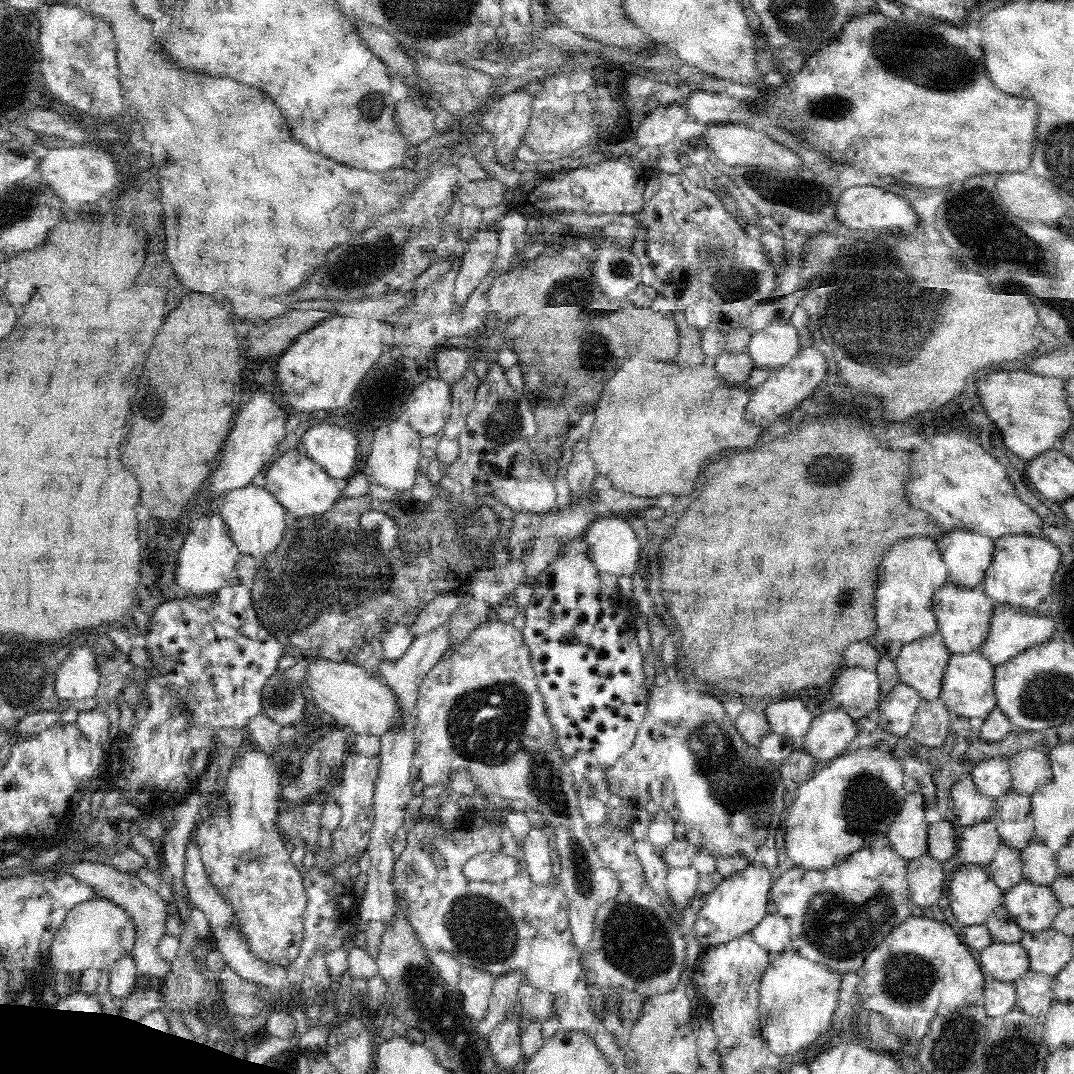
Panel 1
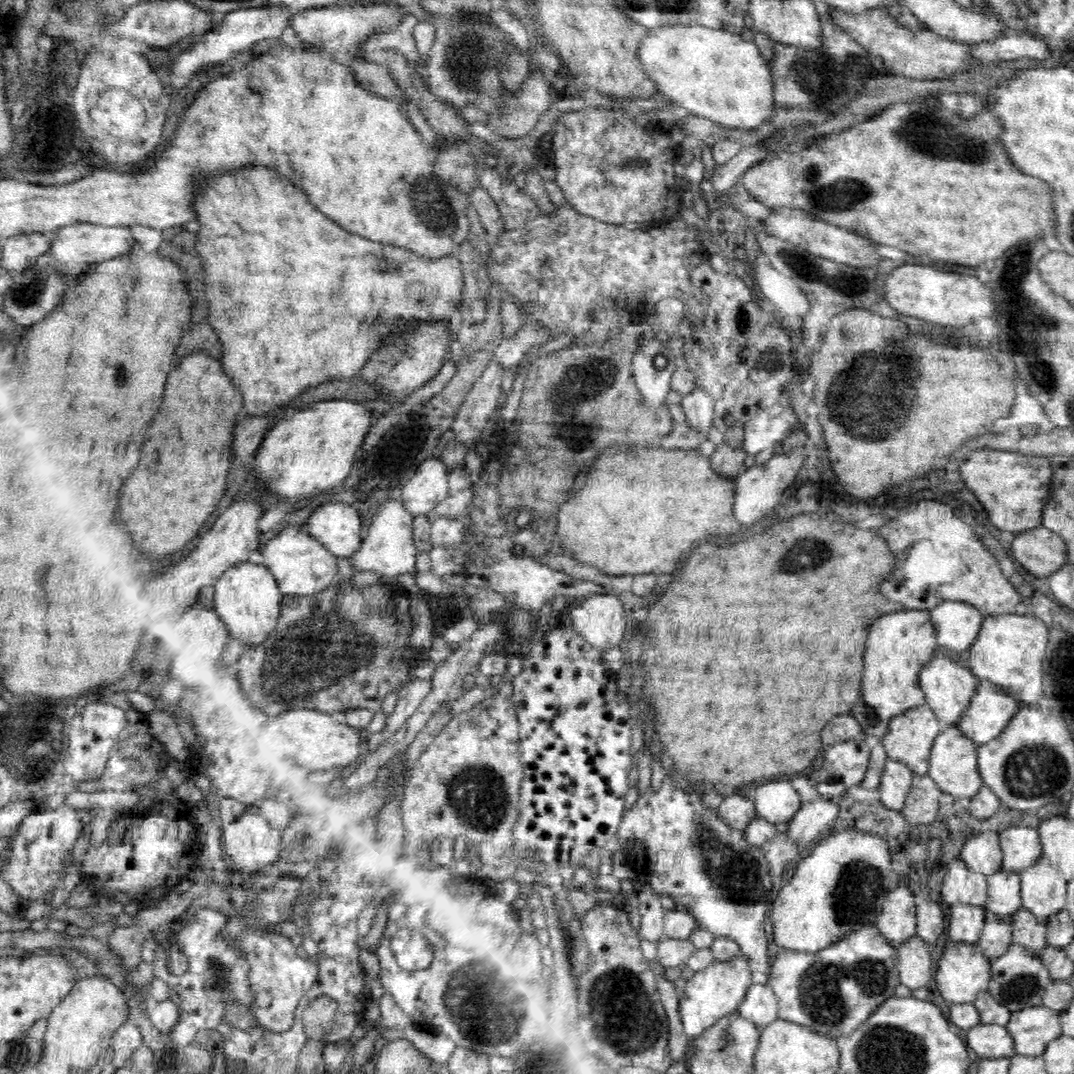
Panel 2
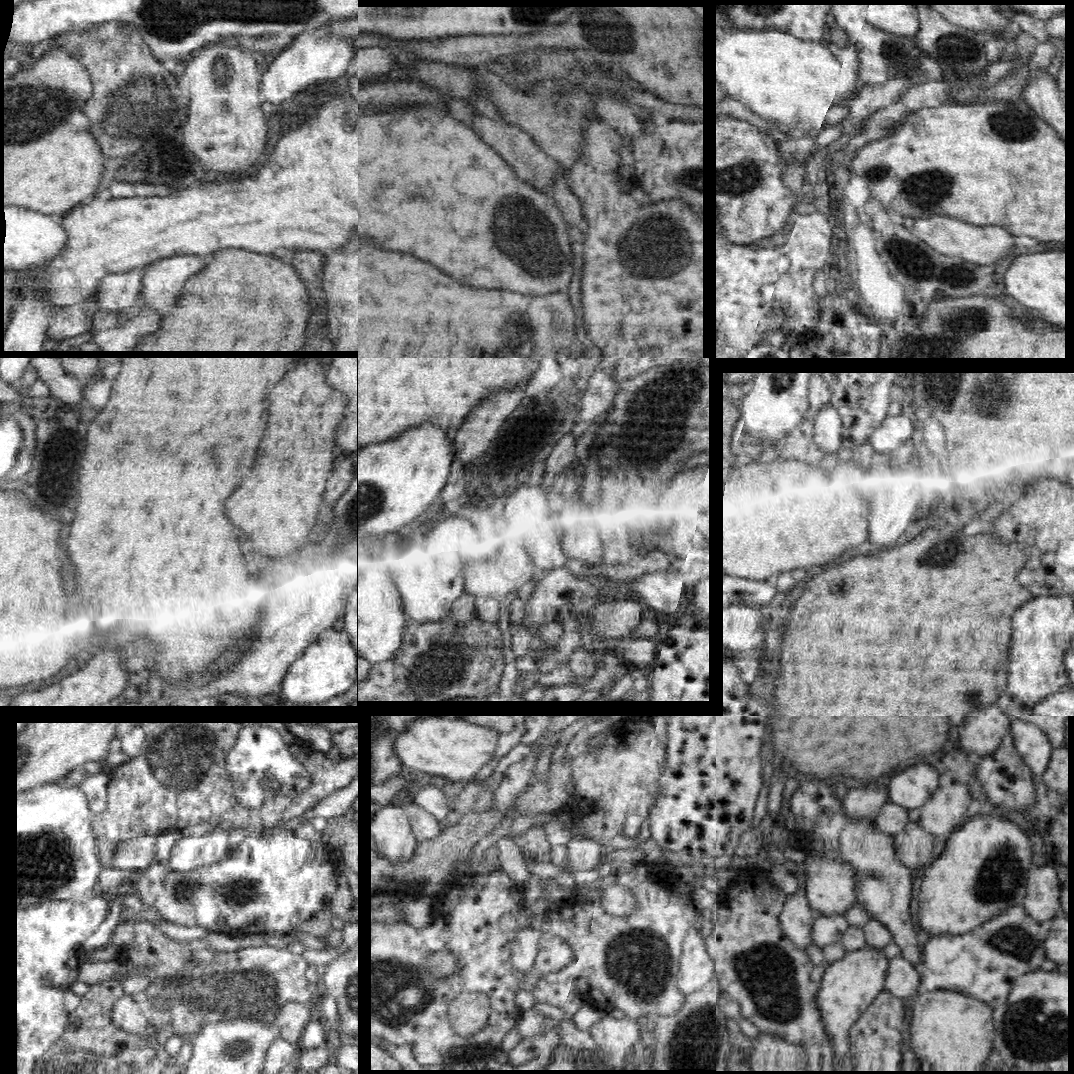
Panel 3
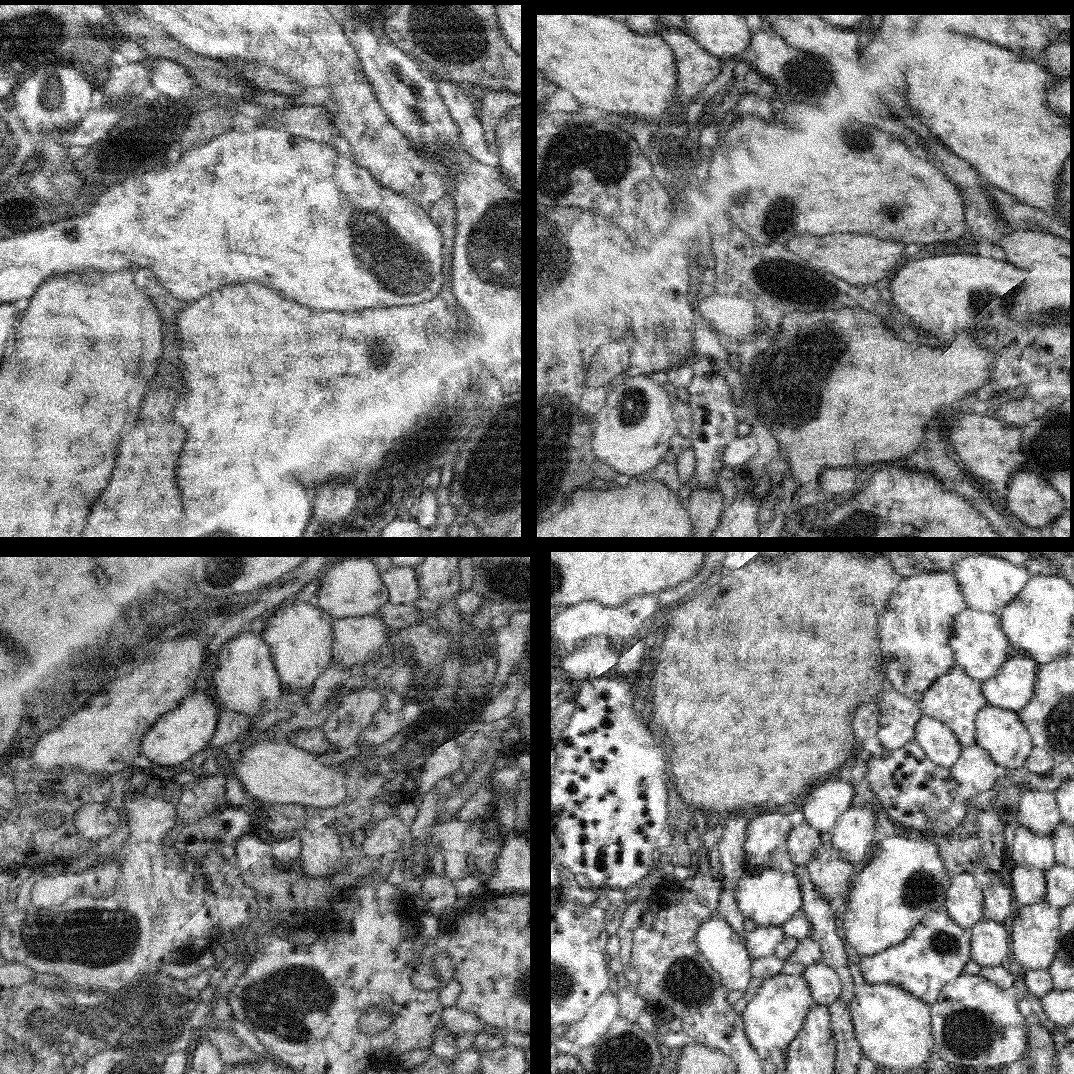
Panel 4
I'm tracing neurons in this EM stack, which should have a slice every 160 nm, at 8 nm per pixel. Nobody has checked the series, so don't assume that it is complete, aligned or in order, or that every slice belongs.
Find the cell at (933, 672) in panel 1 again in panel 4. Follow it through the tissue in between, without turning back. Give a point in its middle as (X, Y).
(956, 698)

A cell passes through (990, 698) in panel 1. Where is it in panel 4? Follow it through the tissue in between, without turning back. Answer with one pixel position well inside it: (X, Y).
(1001, 731)

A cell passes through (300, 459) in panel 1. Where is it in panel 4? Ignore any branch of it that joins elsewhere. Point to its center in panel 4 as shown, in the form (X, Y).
(302, 639)

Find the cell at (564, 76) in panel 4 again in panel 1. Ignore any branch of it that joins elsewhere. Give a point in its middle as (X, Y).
(694, 10)

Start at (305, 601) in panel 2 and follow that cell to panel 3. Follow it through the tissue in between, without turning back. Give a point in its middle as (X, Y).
(435, 662)

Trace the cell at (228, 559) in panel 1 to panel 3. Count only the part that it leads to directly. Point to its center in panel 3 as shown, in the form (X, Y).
(329, 667)

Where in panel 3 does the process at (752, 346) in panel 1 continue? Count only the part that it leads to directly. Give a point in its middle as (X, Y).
(896, 428)

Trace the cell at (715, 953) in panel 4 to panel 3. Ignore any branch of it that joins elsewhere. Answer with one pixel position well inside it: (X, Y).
(797, 918)

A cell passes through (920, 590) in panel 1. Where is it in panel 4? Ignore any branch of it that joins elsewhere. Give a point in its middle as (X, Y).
(917, 644)

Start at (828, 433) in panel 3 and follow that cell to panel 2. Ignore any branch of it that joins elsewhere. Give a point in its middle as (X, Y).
(699, 407)

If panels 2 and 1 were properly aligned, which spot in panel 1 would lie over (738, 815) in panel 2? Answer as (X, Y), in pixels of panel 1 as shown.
(745, 743)

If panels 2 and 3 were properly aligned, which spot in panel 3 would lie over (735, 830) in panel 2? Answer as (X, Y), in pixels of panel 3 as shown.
(880, 804)

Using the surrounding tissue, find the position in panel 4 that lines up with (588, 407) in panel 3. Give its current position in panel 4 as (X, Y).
(459, 421)

